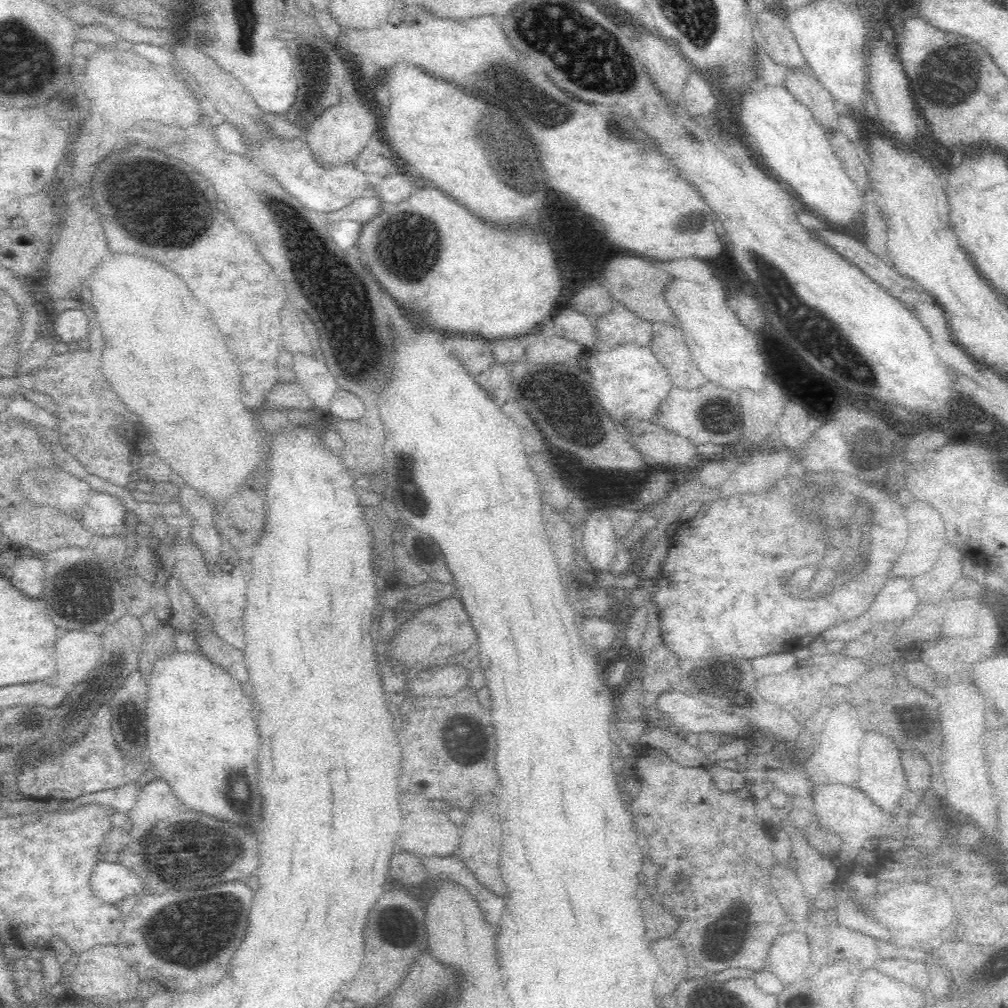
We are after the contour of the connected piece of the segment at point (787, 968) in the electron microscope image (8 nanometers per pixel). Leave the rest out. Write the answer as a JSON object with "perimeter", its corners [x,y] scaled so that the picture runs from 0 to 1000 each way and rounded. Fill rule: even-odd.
{"perimeter":[[[782,925],[772,929],[768,938],[764,940],[764,954],[768,966],[776,974],[784,974],[784,968],[792,968],[804,956],[804,940],[800,927]]]}

